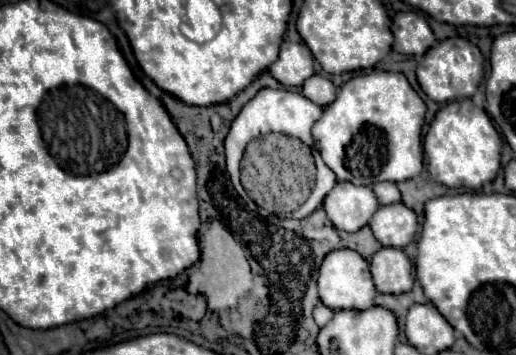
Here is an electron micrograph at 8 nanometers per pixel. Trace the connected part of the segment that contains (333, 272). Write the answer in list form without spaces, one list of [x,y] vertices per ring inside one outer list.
[[[351,248],[333,250],[323,258],[317,286],[319,286],[321,302],[327,304],[331,310],[365,310],[369,306],[373,306],[375,286],[371,280],[369,262]]]

